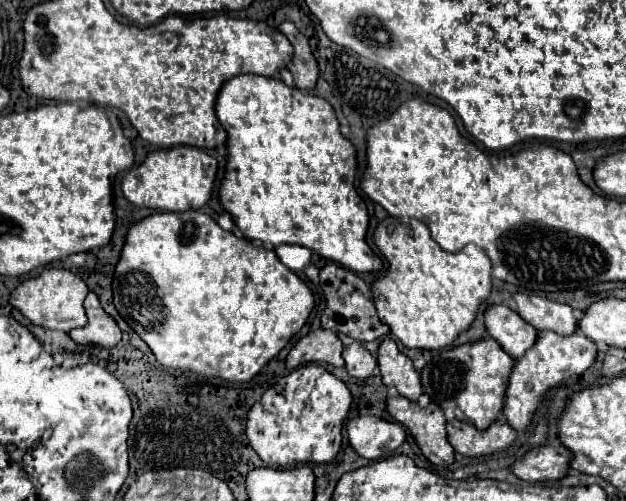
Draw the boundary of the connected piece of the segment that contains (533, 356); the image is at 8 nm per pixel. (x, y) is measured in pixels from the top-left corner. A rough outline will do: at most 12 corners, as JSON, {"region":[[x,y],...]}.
{"region":[[538,332],[512,364],[504,418],[522,432],[542,396],[594,364],[582,332]]}

